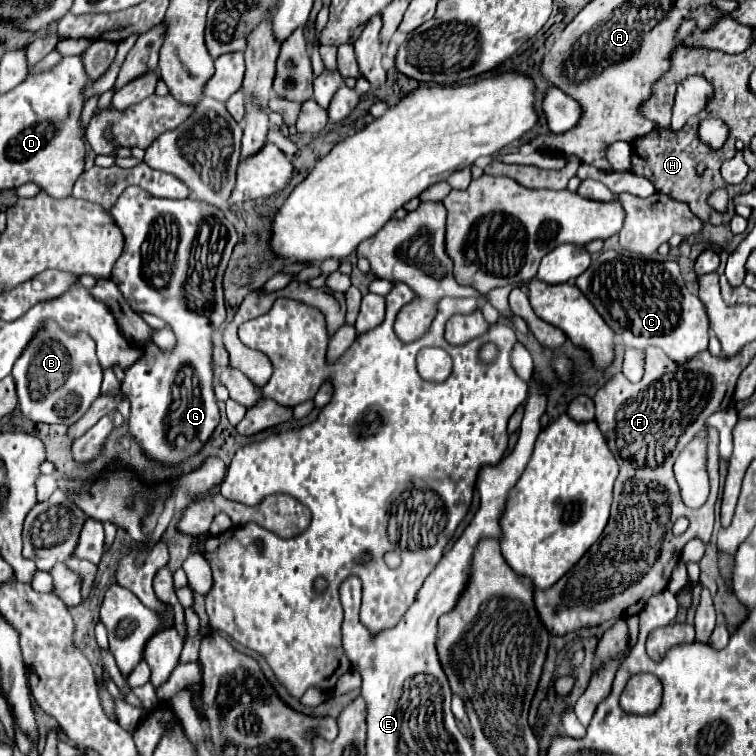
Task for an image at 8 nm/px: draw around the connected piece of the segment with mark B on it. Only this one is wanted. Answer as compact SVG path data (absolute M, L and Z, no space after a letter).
M48 319L18 357L12 367L12 377L24 417L40 423L72 425L100 395L102 367L96 357L96 343L86 333L68 335Z

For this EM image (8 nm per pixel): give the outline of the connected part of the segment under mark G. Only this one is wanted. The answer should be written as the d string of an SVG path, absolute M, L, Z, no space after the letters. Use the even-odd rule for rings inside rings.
M132 185L132 187L128 187L128 189L124 189L124 191L120 193L120 197L116 199L116 203L114 203L112 209L110 209L110 215L112 215L114 223L120 227L122 235L124 235L124 249L122 249L122 255L118 257L118 261L114 263L112 281L118 285L120 293L124 295L126 303L130 305L130 309L134 309L137 313L146 312L156 317L162 317L162 319L172 327L172 331L174 331L176 337L178 337L178 345L176 345L174 351L162 351L162 349L156 347L154 343L146 345L146 355L144 355L140 361L136 361L136 365L132 365L132 367L126 371L126 379L124 379L124 383L122 383L122 393L124 393L124 395L130 399L130 403L132 403L132 413L130 413L130 419L128 419L130 433L136 437L136 441L140 443L140 447L144 449L144 453L146 453L150 459L160 461L160 463L180 463L180 461L188 459L190 455L194 455L194 453L208 441L208 437L212 435L212 431L216 429L216 425L218 425L218 421L220 421L220 409L218 409L218 401L216 401L214 389L212 389L214 373L212 373L212 337L210 337L210 335L212 335L212 323L226 319L224 293L222 293L222 277L224 277L224 269L226 269L226 265L228 265L228 259L230 259L230 255L232 255L232 249L234 249L236 241L238 241L238 233L236 233L236 229L234 229L234 225L232 225L232 213L226 213L226 211L222 211L222 209L216 209L214 205L208 205L208 203L204 203L204 201L190 199L190 197L186 197L186 199L154 197L154 195L150 195L148 191L140 189L138 185ZM192 257L202 259L202 273L194 275L194 283L198 285L196 289L198 289L198 295L200 295L200 303L198 303L198 299L196 299L196 303L192 303L192 301L186 303L186 295L184 295L184 291L182 291L182 287L184 287L184 283L186 283L186 279L188 279L188 267L190 267L190 259L192 259Z

